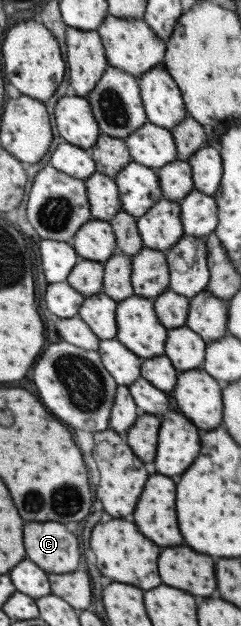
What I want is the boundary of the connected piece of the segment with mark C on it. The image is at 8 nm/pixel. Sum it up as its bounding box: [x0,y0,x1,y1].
[22,522,76,574]

